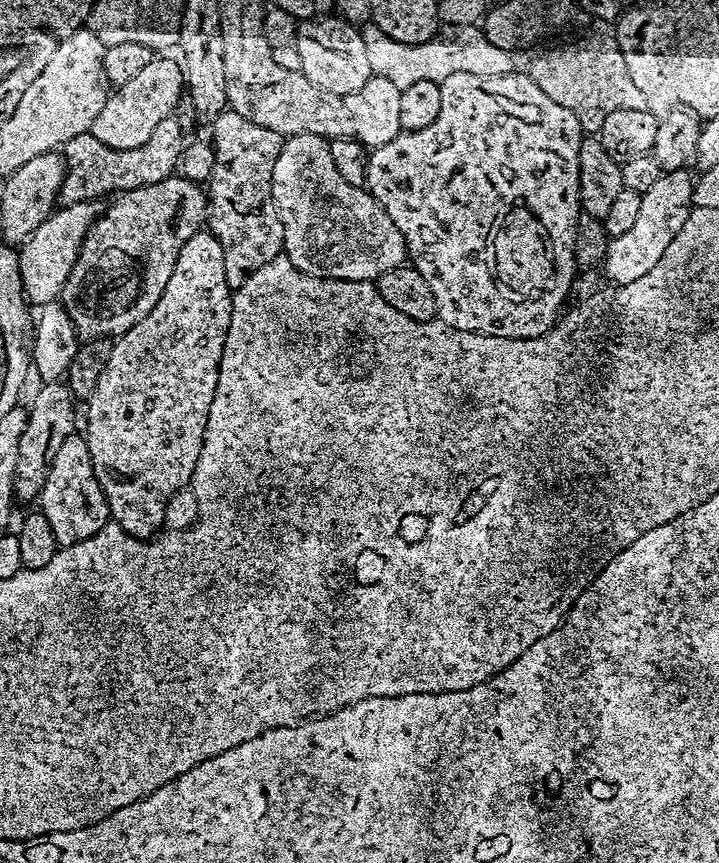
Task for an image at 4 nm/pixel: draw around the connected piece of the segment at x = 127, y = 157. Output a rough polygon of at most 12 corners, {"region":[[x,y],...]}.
{"region":[[173,115],[134,149],[91,131],[62,149],[59,203],[100,200],[177,171],[186,136]]}

